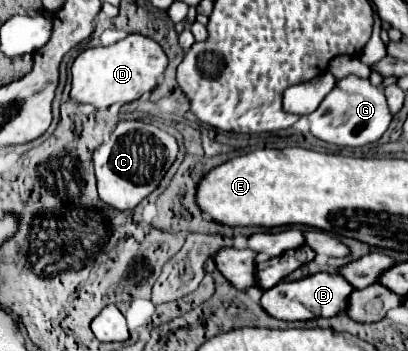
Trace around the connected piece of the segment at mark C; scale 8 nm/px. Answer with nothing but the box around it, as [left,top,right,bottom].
[94,121,178,209]

